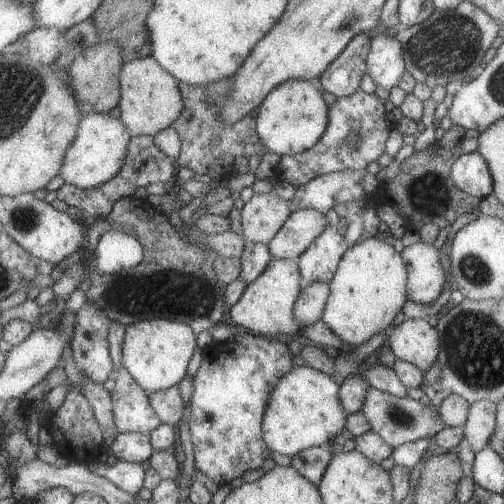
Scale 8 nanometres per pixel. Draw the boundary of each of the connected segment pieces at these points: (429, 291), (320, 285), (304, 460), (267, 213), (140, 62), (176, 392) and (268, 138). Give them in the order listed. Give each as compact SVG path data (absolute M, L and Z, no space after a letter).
M425 242L404 247L401 255L408 272L406 298L423 305L443 301L445 271L441 263L441 250Z
M313 282L301 289L294 303L294 318L296 318L300 329L308 324L322 321L329 294L328 283L324 282Z
M315 446L292 456L291 465L298 474L318 486L332 457L327 446Z
M260 193L243 204L242 232L247 241L268 244L294 211L292 202L277 194Z
M152 55L125 62L121 72L120 120L133 137L155 136L171 127L182 114L184 100L180 92L180 81L164 70Z
M174 385L166 390L151 392L149 400L162 423L178 426L185 408L185 402L180 394L180 386Z
M286 80L273 88L256 111L256 132L264 148L280 156L294 155L312 148L328 128L328 104L317 80Z

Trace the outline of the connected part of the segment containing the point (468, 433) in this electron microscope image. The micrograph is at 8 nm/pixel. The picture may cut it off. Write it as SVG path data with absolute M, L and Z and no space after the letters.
M480 400L470 405L463 430L464 438L475 453L488 446L490 437L494 434L498 418L496 409L497 404L490 400Z

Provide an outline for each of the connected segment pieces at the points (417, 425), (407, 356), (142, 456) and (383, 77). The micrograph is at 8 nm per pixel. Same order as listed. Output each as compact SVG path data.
M370 387L368 390L362 410L362 414L366 416L366 420L372 426L372 431L381 436L382 440L385 440L386 444L393 449L402 444L422 440L422 438L434 437L445 427L439 414L439 407L422 404L410 397L400 398L374 387Z
M400 318L387 333L387 348L397 359L411 362L423 372L436 362L440 352L440 336L427 319Z
M118 433L110 452L122 462L142 463L151 457L153 449L149 435L144 433Z
M386 33L374 36L366 66L366 74L376 86L382 86L389 91L398 86L407 68L403 61L402 45L396 37L390 37Z

